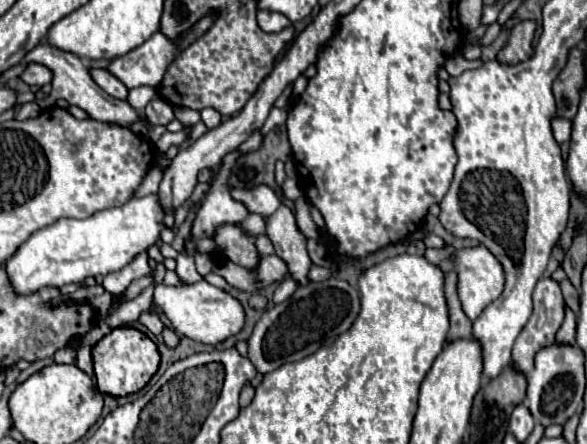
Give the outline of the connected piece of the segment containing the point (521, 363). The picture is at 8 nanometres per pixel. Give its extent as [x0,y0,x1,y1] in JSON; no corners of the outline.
[511,277,565,373]

